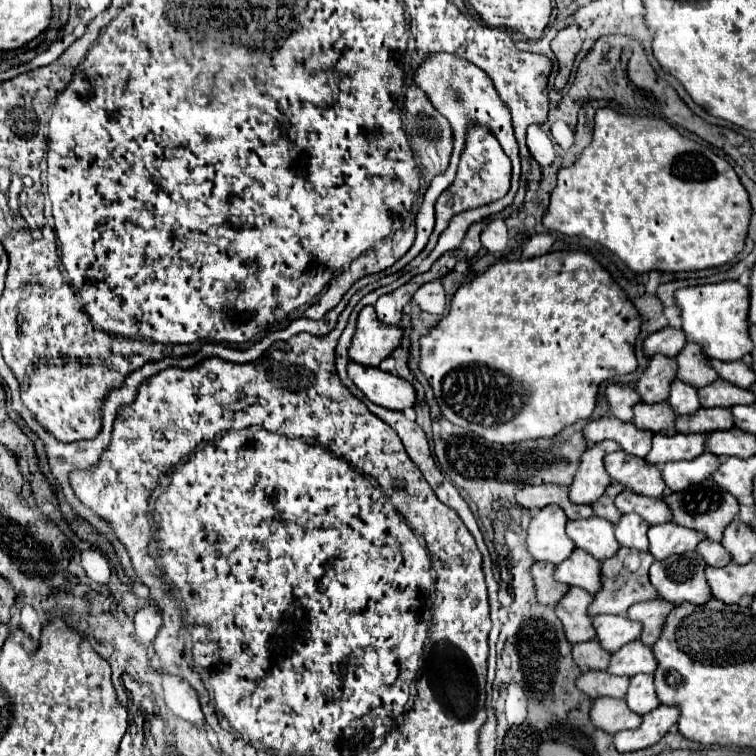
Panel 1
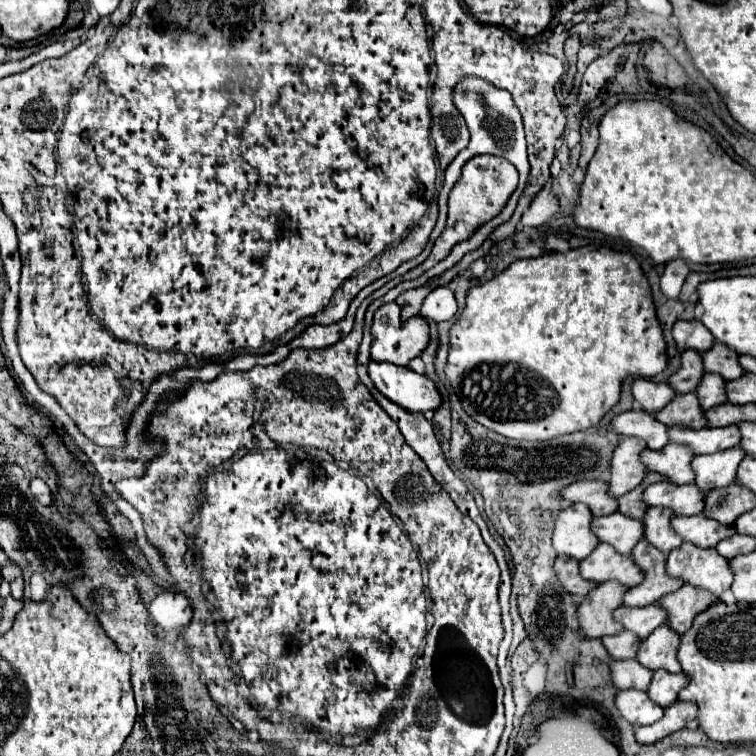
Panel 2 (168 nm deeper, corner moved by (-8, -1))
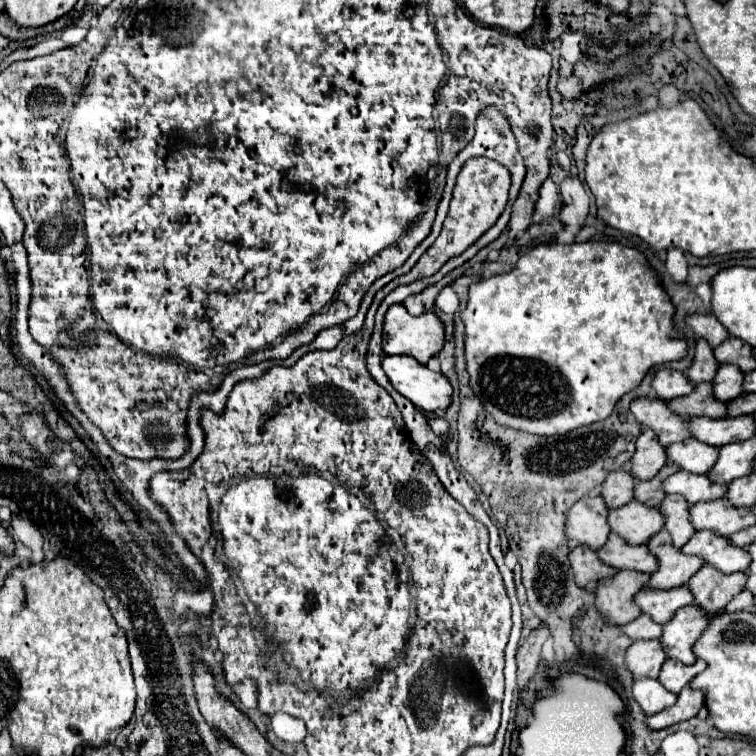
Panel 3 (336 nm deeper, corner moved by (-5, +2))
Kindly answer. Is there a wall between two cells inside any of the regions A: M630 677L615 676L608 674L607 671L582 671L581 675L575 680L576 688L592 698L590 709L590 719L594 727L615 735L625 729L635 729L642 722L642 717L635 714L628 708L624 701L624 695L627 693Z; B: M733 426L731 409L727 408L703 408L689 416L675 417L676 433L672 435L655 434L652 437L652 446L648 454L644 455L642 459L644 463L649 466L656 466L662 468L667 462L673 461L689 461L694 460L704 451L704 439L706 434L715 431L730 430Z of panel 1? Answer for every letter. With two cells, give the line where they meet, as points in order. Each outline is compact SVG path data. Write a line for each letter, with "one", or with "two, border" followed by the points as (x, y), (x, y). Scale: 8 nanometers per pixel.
A: two, border (623, 699), (602, 696), (592, 700)
B: two, border (676, 433), (703, 433), (705, 435)

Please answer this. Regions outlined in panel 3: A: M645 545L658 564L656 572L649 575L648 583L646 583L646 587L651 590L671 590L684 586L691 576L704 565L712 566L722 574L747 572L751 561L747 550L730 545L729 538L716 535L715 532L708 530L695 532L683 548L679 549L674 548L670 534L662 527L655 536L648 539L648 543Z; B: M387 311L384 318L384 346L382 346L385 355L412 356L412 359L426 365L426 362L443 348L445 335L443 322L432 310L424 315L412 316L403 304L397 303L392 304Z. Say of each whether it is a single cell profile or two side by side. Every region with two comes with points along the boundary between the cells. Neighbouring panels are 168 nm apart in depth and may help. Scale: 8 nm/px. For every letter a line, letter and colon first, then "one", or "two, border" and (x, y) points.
A: two, border (680, 550), (687, 555), (696, 555), (705, 564)
B: one

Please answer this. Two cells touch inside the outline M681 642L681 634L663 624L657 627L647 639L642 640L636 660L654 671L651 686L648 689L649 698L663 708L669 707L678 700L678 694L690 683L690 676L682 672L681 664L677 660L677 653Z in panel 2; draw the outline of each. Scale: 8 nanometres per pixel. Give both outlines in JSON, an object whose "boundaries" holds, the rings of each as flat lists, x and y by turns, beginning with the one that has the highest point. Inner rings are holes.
{"boundaries":[[[668,624,660,625,647,639,642,640,636,660,653,671,662,669,673,674,681,673,681,664,677,660,680,642,680,633]],[[656,669,648,689,649,698,661,707,667,708,678,700,678,694,688,683,690,683,690,676,685,672,673,674]]]}

